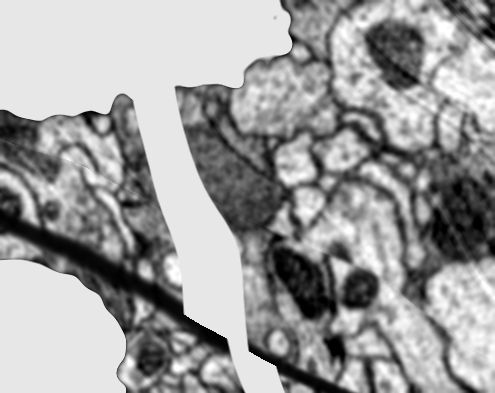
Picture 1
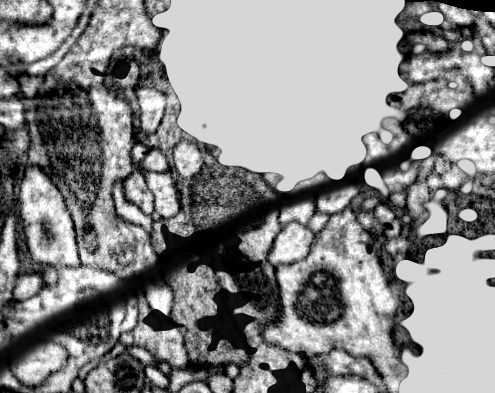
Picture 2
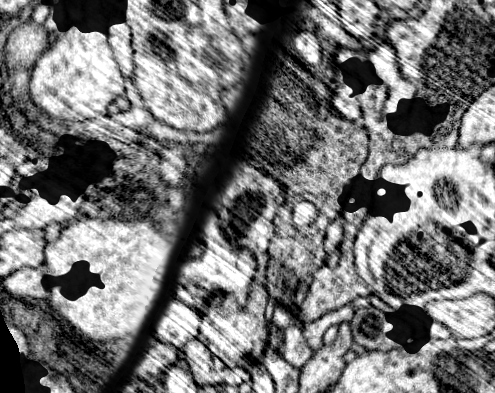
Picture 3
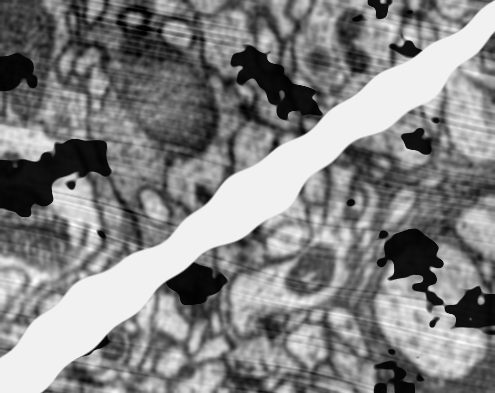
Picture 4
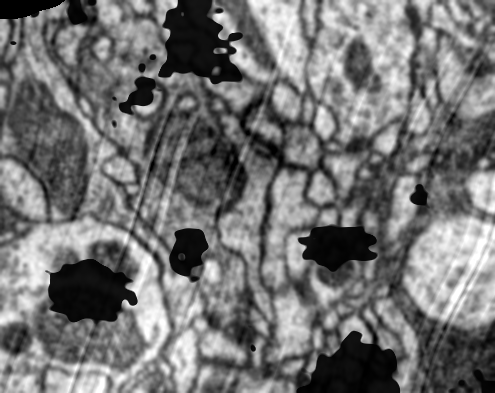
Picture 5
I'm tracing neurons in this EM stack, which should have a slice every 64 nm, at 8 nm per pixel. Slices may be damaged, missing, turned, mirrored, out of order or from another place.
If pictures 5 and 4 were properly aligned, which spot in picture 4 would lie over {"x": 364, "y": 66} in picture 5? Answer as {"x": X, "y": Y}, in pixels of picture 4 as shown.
{"x": 349, "y": 44}

